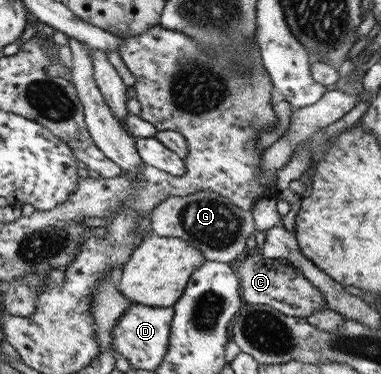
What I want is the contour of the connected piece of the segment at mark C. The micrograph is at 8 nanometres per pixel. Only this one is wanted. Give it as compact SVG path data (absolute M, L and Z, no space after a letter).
M259 250L250 252L242 262L234 262L232 269L239 281L239 295L249 304L267 305L282 315L306 318L312 313L327 308L325 297L303 275L285 259L269 259Z

